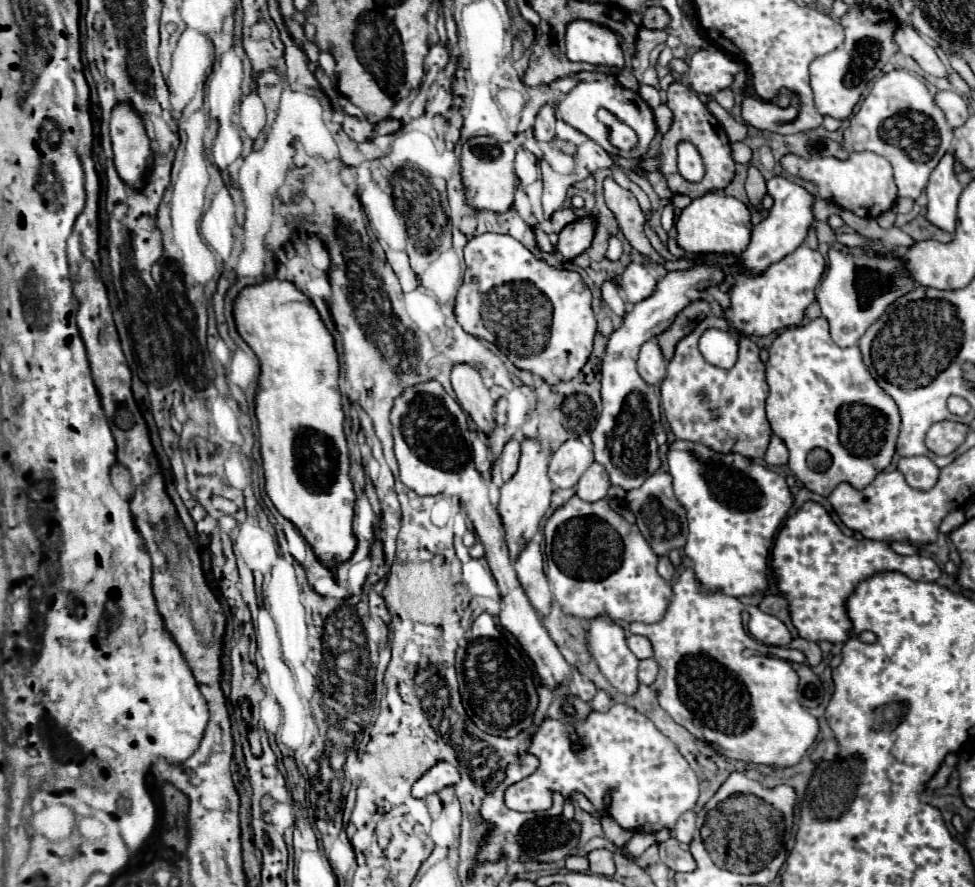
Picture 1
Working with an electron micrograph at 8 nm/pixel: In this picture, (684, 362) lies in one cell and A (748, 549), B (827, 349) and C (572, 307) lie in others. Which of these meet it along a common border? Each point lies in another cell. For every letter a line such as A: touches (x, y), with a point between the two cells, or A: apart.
A: touches (718, 451)
B: touches (765, 399)
C: apart

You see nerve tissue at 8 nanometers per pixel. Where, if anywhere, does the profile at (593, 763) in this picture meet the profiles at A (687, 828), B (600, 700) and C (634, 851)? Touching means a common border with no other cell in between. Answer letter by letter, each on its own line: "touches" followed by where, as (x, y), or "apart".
A: touches (679, 818)
B: touches (606, 711)
C: touches (646, 832)

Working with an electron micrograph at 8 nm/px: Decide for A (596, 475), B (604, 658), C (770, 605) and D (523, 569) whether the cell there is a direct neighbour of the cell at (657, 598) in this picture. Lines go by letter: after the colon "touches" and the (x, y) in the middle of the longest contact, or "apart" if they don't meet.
A: touches (589, 501)
B: touches (605, 619)
C: apart
D: touches (550, 586)

